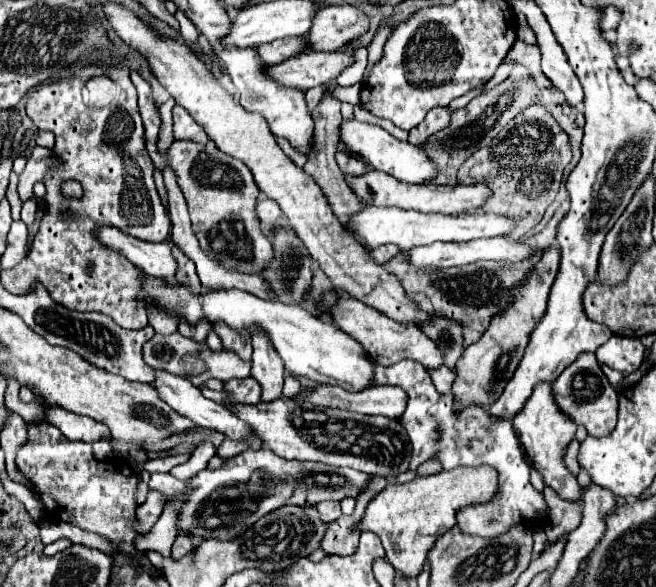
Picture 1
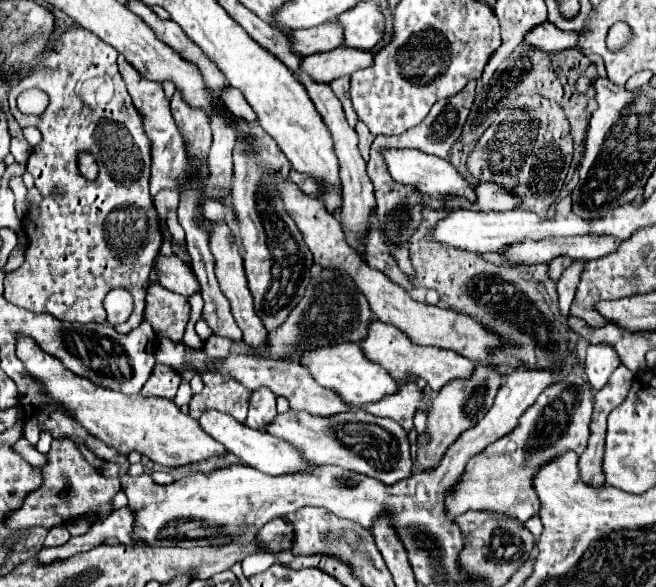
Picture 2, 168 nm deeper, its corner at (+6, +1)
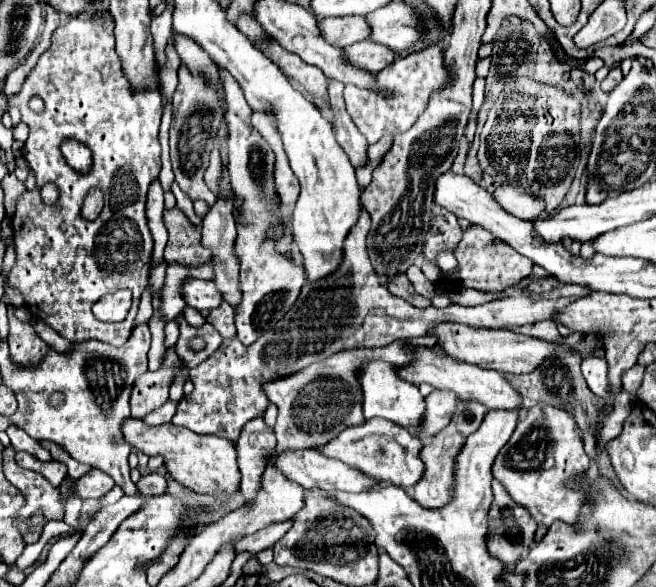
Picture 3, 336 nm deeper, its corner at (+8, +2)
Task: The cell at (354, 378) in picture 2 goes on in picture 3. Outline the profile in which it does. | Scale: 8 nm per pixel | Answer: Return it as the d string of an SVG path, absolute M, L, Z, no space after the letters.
M368 361L364 367L360 367L358 371L358 383L364 395L364 417L372 419L372 417L382 417L388 421L394 421L396 425L402 427L416 427L422 421L422 413L424 413L424 397L420 395L418 387L400 379L394 371L394 367L386 361Z

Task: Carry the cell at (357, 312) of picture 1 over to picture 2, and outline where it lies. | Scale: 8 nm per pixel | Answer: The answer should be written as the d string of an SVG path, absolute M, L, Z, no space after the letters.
M380 320L370 324L368 336L366 340L360 342L360 348L364 350L364 354L374 362L384 366L394 380L398 382L406 382L406 380L418 380L424 378L428 380L428 384L432 386L434 392L438 392L442 386L446 386L452 380L464 380L464 378L472 378L472 370L476 368L476 364L452 350L442 350L442 348L432 348L432 346L420 346L414 344L410 338L406 338L406 334L402 330L398 330L392 324L384 324Z

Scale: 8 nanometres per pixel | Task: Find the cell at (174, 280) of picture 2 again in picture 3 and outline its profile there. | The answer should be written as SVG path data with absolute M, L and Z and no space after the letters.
M188 277L184 281L182 297L190 307L194 307L198 311L210 311L210 309L218 307L222 301L222 295L218 293L218 289L214 289L212 281L202 281L202 279L194 279L194 277Z

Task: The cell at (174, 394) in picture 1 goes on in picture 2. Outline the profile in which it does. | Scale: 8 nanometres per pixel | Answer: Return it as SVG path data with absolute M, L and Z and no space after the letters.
M208 410L200 416L200 426L204 432L208 432L214 440L218 440L220 444L226 446L226 450L234 456L238 456L240 460L244 460L248 466L264 472L264 474L272 474L272 476L280 476L280 474L292 474L292 472L312 472L314 464L306 462L306 458L300 454L300 450L296 450L292 444L282 442L280 438L268 434L268 432L260 432L260 430L252 430L246 424L236 422L232 416L224 414L224 412L216 412L216 410Z

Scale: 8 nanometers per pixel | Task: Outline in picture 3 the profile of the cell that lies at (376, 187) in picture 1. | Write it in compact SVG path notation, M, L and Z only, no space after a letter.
M500 185L494 189L494 201L512 213L518 219L532 221L534 217L540 217L544 211L544 201L534 197L528 189L524 187L510 187L510 185Z

